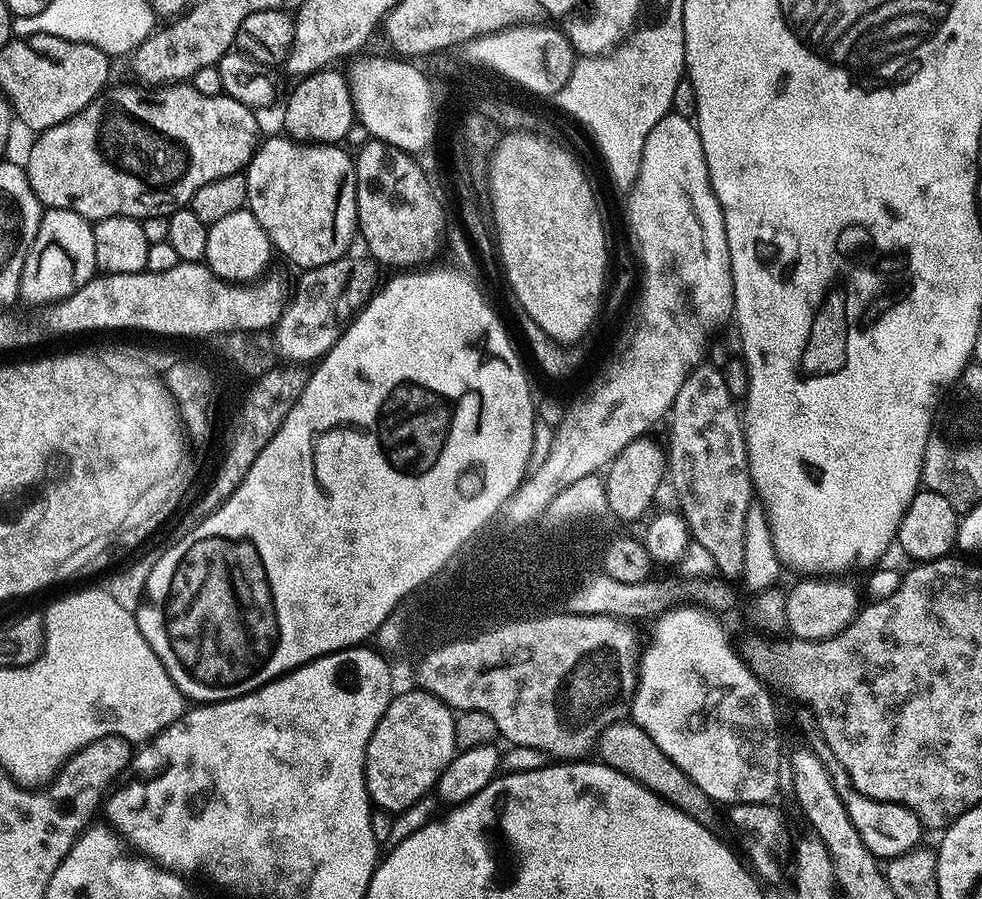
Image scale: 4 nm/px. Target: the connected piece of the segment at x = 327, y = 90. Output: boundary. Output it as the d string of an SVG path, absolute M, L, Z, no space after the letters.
M320 69L296 82L298 84L289 96L282 116L283 131L289 139L316 144L338 144L343 141L350 126L355 123L355 108L347 77L336 70Z

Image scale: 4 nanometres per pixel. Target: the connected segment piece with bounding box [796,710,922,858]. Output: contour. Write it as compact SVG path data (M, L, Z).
M800 710L800 713L796 716L796 728L800 731L801 738L804 739L801 740L803 747L809 748L818 758L818 762L822 762L826 766L834 786L843 795L846 810L850 814L862 842L866 842L866 846L876 857L891 858L900 856L921 843L920 832L922 833L922 825L920 819L905 804L891 804L890 802L875 800L862 795L854 787L842 766L842 762L838 762L838 758L834 758L834 750L830 750L830 746L826 746L824 736L821 734L818 725L816 725L816 720L811 712Z

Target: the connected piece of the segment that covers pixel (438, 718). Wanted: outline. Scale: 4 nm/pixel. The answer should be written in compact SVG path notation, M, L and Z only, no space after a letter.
M415 691L393 695L366 746L364 772L368 798L377 809L389 814L404 812L427 792L431 793L458 751L453 709L431 692Z

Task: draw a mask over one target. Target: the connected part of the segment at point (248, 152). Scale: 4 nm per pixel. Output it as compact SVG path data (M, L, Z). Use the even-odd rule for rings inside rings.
M128 82L121 83L121 88L105 87L104 91L94 97L76 116L71 116L69 120L61 124L55 124L53 128L47 128L45 132L39 133L33 139L36 141L33 142L32 149L28 152L26 171L30 186L45 209L71 208L73 212L77 212L81 218L89 222L115 216L132 216L138 221L145 220L148 216L169 217L179 208L189 207L194 194L199 188L206 186L206 182L214 182L214 178L226 178L230 174L244 172L247 169L262 140L260 124L256 121L257 113L253 109L247 108L242 102L223 94L218 96L198 94L198 90L194 90L191 83L188 82L159 86L137 86L135 83L132 83L133 85L126 83Z

